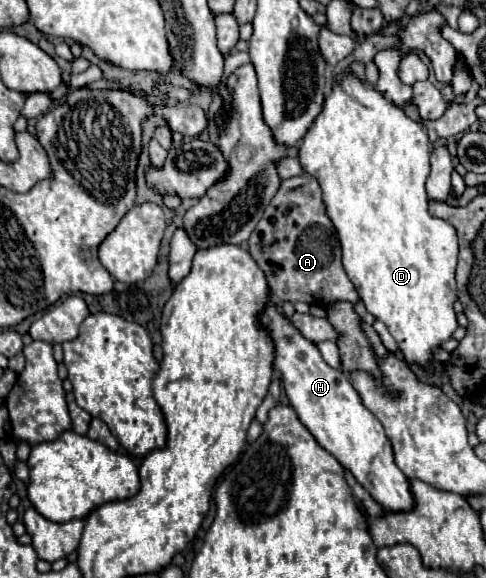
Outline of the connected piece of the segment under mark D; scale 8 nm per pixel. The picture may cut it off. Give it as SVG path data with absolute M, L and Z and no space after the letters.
M346 75L332 87L322 113L304 135L298 147L298 159L304 171L322 185L326 213L340 239L344 269L366 305L366 311L388 327L406 363L420 365L434 373L434 353L458 327L454 313L454 301L458 299L454 279L458 237L448 221L428 211L426 179L430 175L430 141L424 127L406 117L406 113L380 91Z

